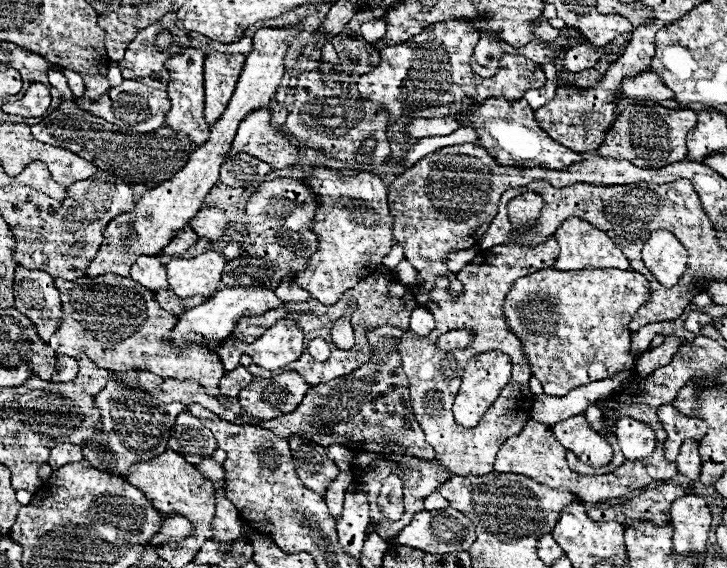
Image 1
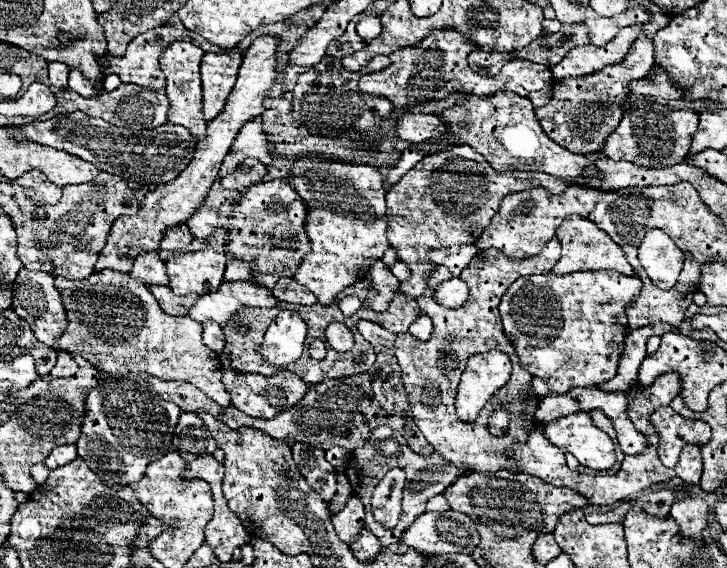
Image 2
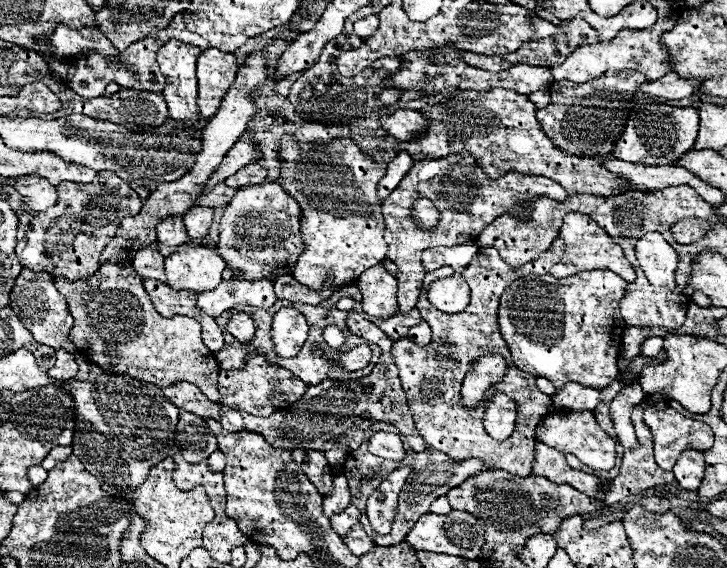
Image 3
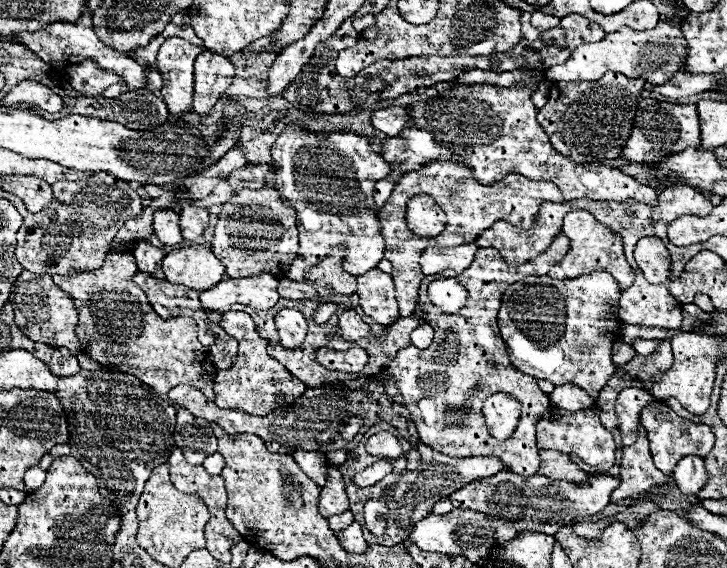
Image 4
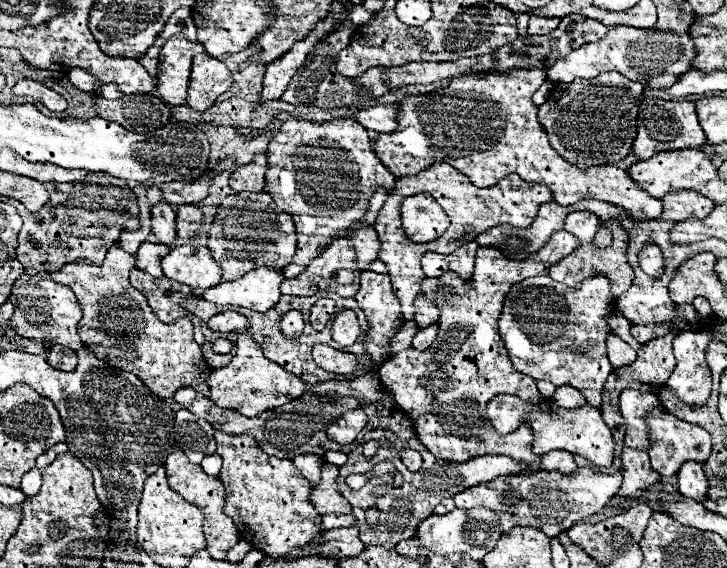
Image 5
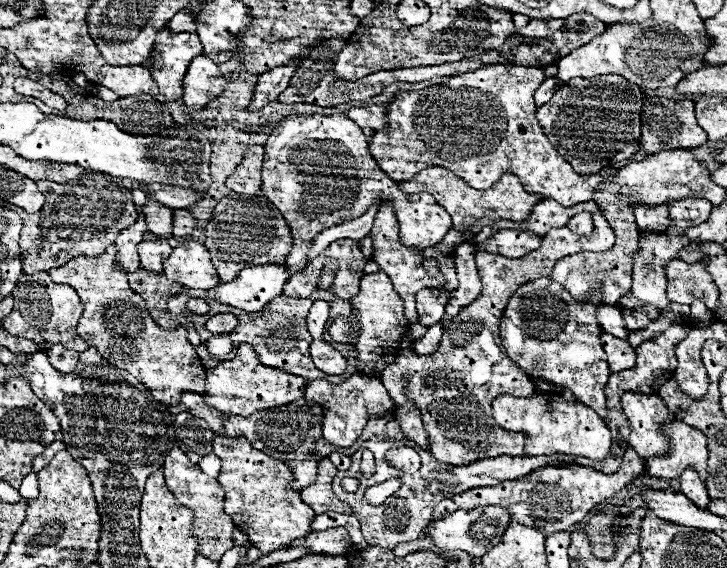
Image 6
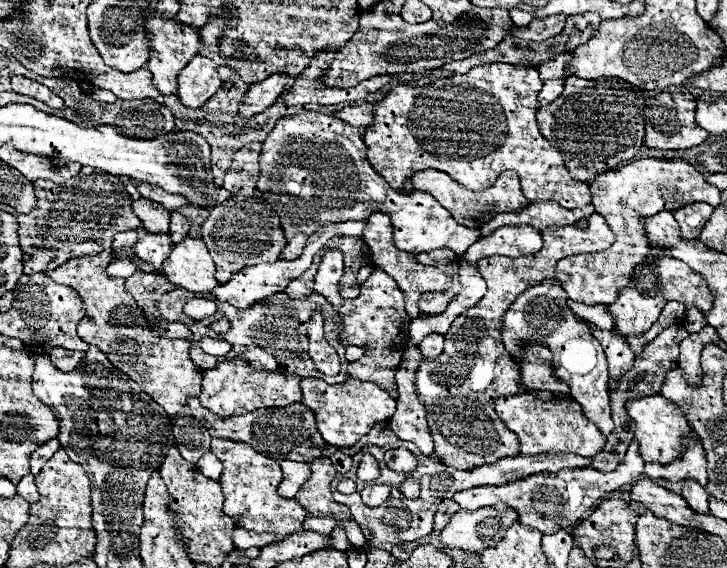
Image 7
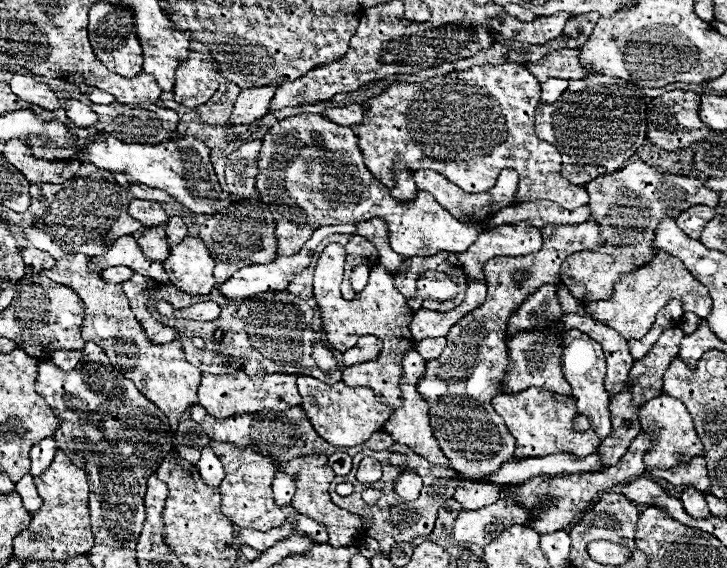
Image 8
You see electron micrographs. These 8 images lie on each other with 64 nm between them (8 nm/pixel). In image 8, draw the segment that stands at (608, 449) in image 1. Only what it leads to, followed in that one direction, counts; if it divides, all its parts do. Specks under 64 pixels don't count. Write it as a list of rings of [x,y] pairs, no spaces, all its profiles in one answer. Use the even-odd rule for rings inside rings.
[[[544,390],[536,396],[528,396],[526,392],[522,394],[498,394],[492,398],[494,410],[504,418],[510,434],[516,438],[516,452],[514,458],[542,458],[550,454],[574,454],[574,456],[588,456],[594,454],[596,448],[600,446],[600,438],[592,432],[586,430],[582,434],[572,430],[572,420],[576,416],[576,404],[574,400],[568,400],[566,396],[560,396],[556,392]]]

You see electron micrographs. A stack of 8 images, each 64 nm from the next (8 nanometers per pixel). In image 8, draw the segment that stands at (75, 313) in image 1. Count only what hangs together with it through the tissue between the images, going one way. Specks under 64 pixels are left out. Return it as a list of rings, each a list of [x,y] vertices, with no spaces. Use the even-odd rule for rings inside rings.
[[[54,246],[52,256],[56,260],[56,264],[50,270],[42,270],[42,274],[52,278],[54,282],[60,282],[60,284],[72,288],[78,294],[78,298],[84,302],[86,318],[80,328],[82,338],[86,342],[98,344],[110,358],[110,364],[114,368],[118,368],[120,372],[126,372],[126,378],[132,380],[136,384],[136,388],[152,404],[156,404],[156,408],[160,408],[168,416],[170,426],[176,428],[180,422],[180,414],[184,414],[190,408],[190,404],[198,404],[196,390],[198,390],[198,380],[202,376],[202,372],[186,360],[182,344],[172,342],[172,344],[156,346],[156,344],[148,342],[146,332],[142,330],[142,326],[138,324],[138,320],[134,318],[134,314],[128,306],[128,298],[122,292],[122,286],[108,284],[100,278],[100,274],[88,272],[86,270],[86,264],[88,264],[86,254],[68,254],[60,246]]]

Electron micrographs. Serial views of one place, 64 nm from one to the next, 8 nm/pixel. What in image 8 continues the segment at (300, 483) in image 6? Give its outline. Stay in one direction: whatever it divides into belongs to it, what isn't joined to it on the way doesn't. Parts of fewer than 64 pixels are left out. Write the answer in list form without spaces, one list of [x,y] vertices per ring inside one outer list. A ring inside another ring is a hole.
[[[276,472],[276,478],[272,482],[272,492],[274,492],[274,502],[278,506],[288,506],[296,492],[294,480],[290,476],[286,476],[284,472]]]

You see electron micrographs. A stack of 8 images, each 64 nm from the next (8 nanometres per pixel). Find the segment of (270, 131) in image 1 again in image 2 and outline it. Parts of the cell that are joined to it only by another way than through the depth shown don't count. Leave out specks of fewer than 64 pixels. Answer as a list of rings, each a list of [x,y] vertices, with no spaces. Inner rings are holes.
[[[254,118],[254,120],[244,124],[244,128],[240,130],[238,138],[234,140],[228,156],[222,162],[222,168],[218,172],[218,180],[222,176],[232,174],[238,168],[238,164],[242,164],[242,160],[246,160],[246,158],[262,160],[262,164],[270,164],[274,160],[268,154],[268,140],[266,140],[266,136],[262,132],[262,124],[260,122],[262,122],[260,118]]]

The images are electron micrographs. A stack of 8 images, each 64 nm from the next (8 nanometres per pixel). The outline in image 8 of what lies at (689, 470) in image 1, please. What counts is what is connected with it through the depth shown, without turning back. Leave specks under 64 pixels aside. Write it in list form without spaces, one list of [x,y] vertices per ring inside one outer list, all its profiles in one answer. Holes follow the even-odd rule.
[[[686,488],[682,492],[680,500],[682,500],[682,506],[684,506],[684,510],[686,510],[688,516],[692,516],[692,518],[708,518],[710,516],[710,512],[706,508],[704,494],[696,492],[694,488]]]

